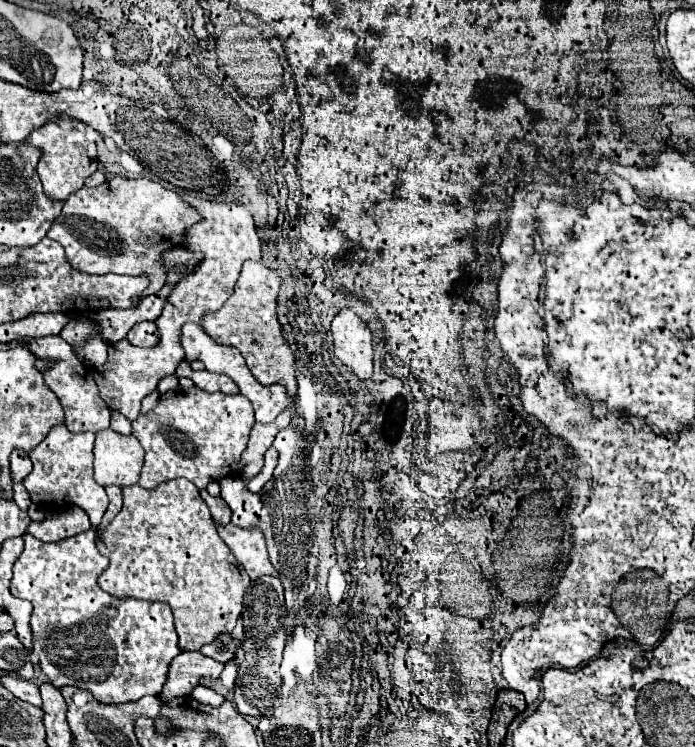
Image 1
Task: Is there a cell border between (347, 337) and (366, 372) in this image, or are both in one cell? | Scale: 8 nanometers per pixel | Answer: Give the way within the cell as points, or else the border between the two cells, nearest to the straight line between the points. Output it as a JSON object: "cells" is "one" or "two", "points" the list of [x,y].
{"cells":"one","points":[[356,354]]}

